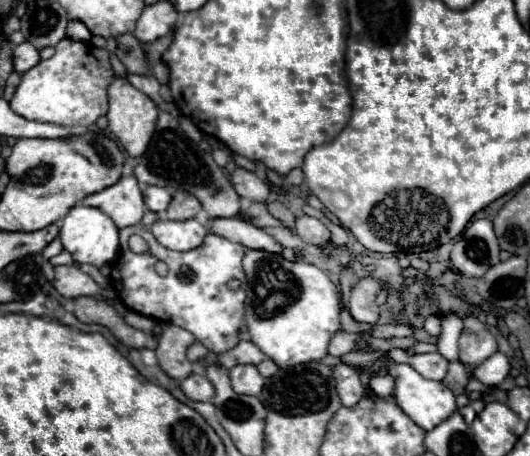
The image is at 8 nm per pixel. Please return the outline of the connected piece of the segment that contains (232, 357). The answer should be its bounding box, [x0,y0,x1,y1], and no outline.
[219,339,265,369]

